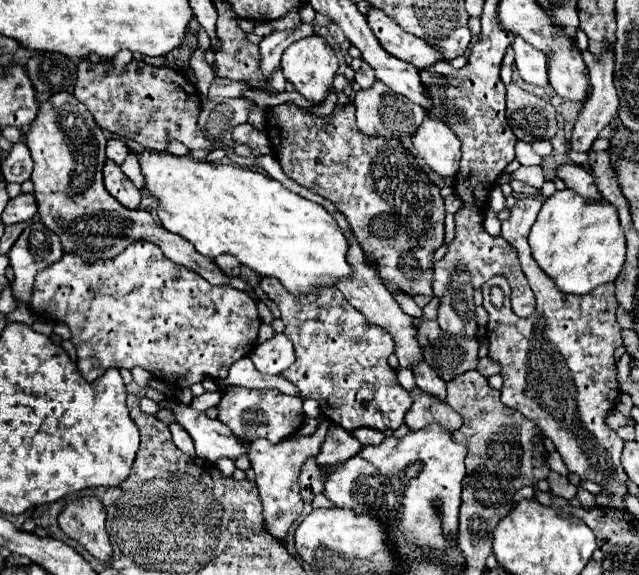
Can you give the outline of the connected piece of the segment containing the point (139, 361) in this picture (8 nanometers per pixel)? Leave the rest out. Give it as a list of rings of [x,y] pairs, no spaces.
[[[144,240],[128,246],[112,262],[88,264],[72,254],[64,254],[60,262],[36,276],[30,306],[38,318],[56,320],[70,328],[72,344],[78,352],[78,370],[88,382],[100,378],[108,368],[132,370],[134,366],[178,388],[192,386],[204,378],[224,380],[230,366],[252,352],[260,326],[256,304],[248,294],[208,284],[200,274],[162,258],[162,252]]]

